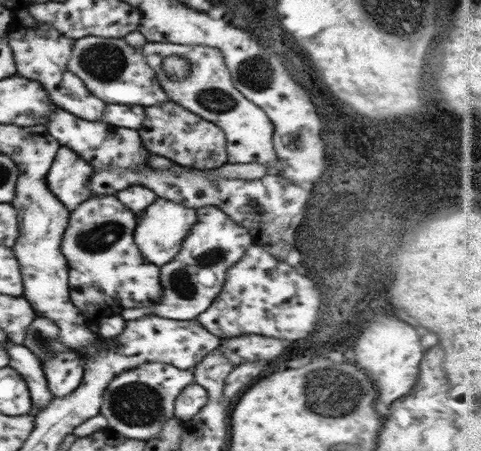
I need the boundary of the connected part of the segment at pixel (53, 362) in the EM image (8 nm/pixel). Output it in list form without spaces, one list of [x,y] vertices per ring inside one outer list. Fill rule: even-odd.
[[[68,348],[68,351],[54,355],[41,363],[53,398],[65,397],[79,387],[84,376],[84,366],[75,350]]]

